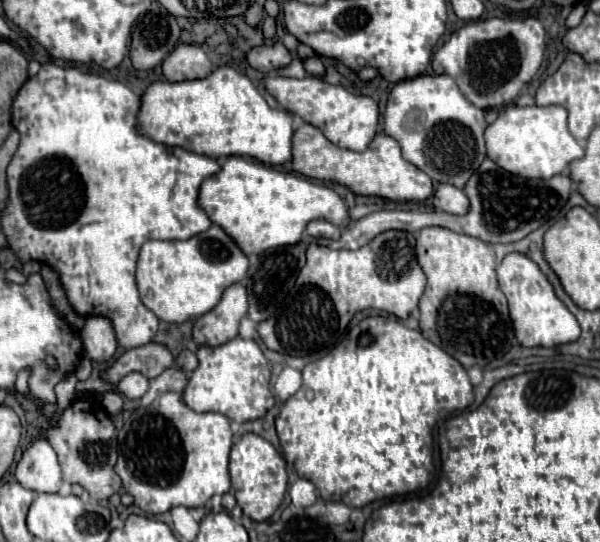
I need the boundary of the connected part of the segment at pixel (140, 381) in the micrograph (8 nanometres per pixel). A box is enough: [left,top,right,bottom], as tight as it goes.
[114,372,150,400]

